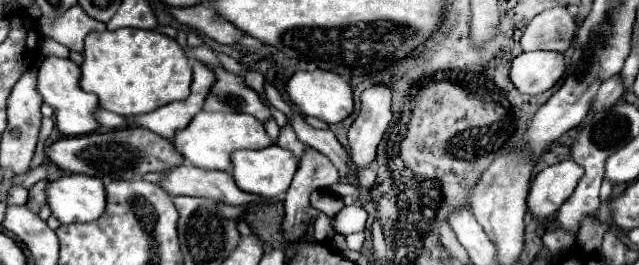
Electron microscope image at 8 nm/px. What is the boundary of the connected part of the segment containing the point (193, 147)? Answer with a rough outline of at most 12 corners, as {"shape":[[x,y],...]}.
{"shape":[[200,112],[172,144],[204,170],[270,138],[250,114]]}

